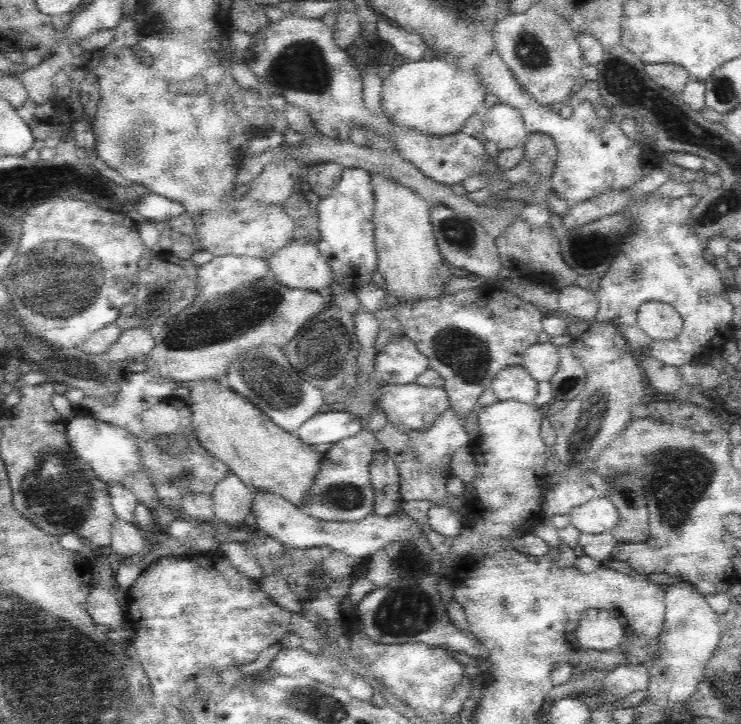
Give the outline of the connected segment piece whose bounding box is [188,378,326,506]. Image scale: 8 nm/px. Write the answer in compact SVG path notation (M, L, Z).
M208 378L208 380L190 382L188 406L192 408L192 428L200 440L200 446L204 446L208 450L208 454L212 454L220 462L224 462L232 470L232 474L236 474L244 484L250 484L264 492L280 494L296 506L302 504L304 496L308 494L308 490L316 478L316 472L320 470L320 462L324 460L326 454L312 450L296 434L290 434L288 430L280 428L276 422L272 422L272 418L264 410L260 410L254 402L244 398L236 390L228 388L226 382L222 382L222 380Z

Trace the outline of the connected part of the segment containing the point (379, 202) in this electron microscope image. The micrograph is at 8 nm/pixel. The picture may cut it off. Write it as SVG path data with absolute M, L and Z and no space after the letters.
M372 174L372 188L376 196L374 228L376 228L376 252L378 272L386 280L386 292L400 302L420 302L426 298L438 298L448 282L444 274L446 260L438 248L436 234L430 222L430 204L416 198L412 190L398 182Z

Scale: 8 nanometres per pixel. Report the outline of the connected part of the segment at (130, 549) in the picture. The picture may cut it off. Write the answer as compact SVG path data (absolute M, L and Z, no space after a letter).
M122 518L112 526L112 554L132 558L136 554L144 554L150 550L148 540L144 538L144 530L138 528L138 524L130 524Z

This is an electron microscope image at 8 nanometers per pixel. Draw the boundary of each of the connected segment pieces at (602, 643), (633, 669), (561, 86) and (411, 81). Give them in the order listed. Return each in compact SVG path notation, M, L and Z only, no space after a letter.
M586 610L576 636L584 650L616 650L628 640L624 622L606 610Z
M620 664L612 672L606 674L600 694L614 694L616 698L628 698L642 690L648 690L650 674L644 664Z
M534 4L524 14L510 14L494 28L496 52L504 58L504 64L512 70L518 84L540 102L540 106L572 98L572 88L582 76L584 66L584 54L576 36L578 32L566 22L566 18L544 4Z
M428 56L418 62L394 66L388 78L384 78L380 104L390 124L418 130L432 138L444 138L462 132L470 116L484 112L486 94L488 92L476 72L460 70L450 62Z

